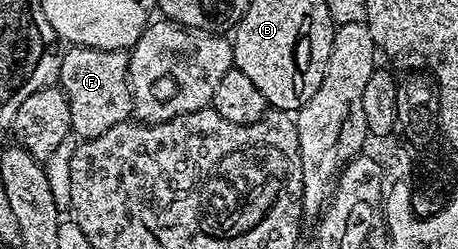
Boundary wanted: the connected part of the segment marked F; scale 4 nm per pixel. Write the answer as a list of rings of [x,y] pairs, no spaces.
[[[77,46],[63,51],[57,83],[68,98],[70,130],[79,141],[96,138],[104,134],[104,130],[112,130],[112,126],[131,119],[134,103],[130,93],[129,65],[130,57],[126,52]]]

